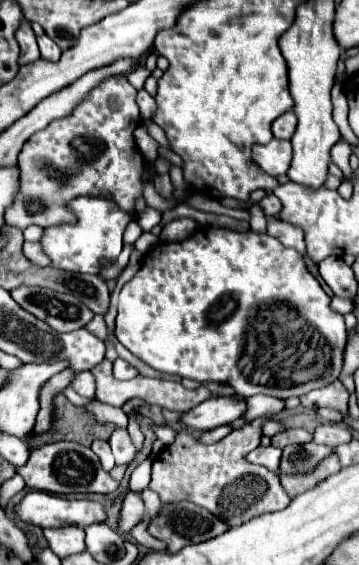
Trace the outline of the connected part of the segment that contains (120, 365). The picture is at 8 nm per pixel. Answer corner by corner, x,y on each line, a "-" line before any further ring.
115,359
115,363
113,363
113,375
117,379
133,379
135,375
139,375
139,371
135,367
131,367
127,361

